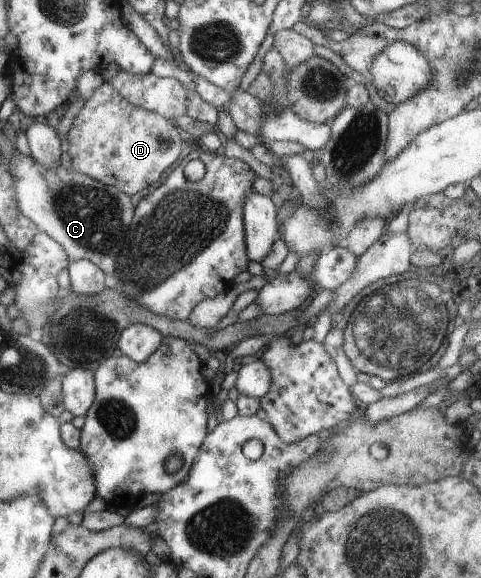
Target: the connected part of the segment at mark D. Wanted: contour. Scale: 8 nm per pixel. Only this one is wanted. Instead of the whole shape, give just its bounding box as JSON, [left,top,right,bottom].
[67,82,185,196]

